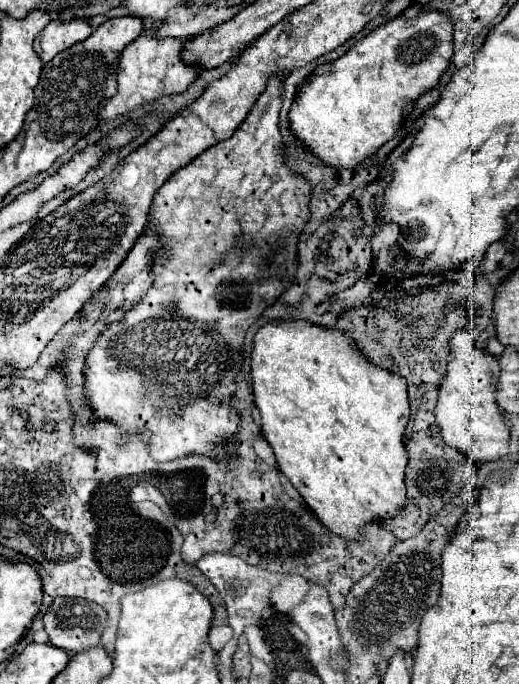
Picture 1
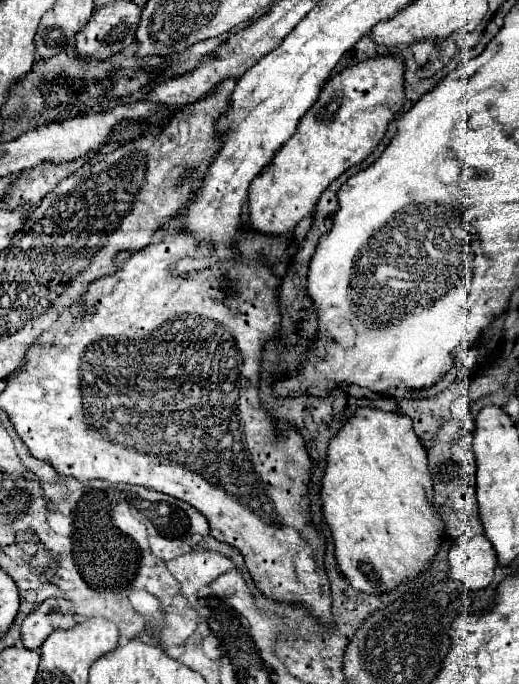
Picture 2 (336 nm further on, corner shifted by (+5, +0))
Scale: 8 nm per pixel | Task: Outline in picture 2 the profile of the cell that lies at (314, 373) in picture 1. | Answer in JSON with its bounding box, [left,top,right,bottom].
[321,408,445,594]

